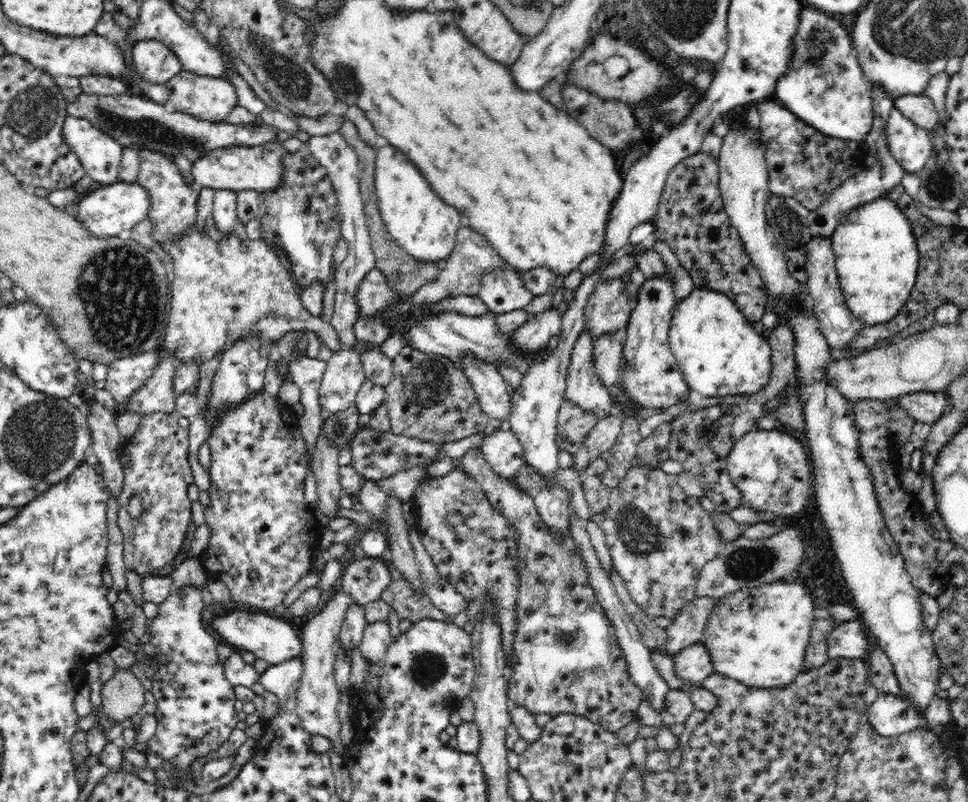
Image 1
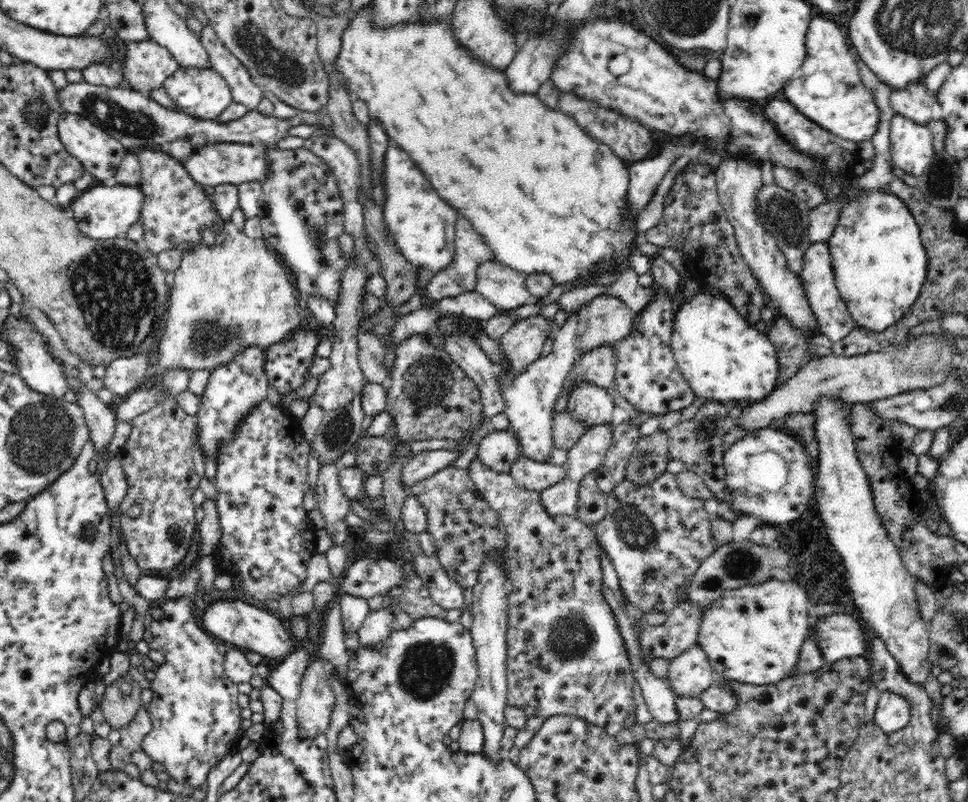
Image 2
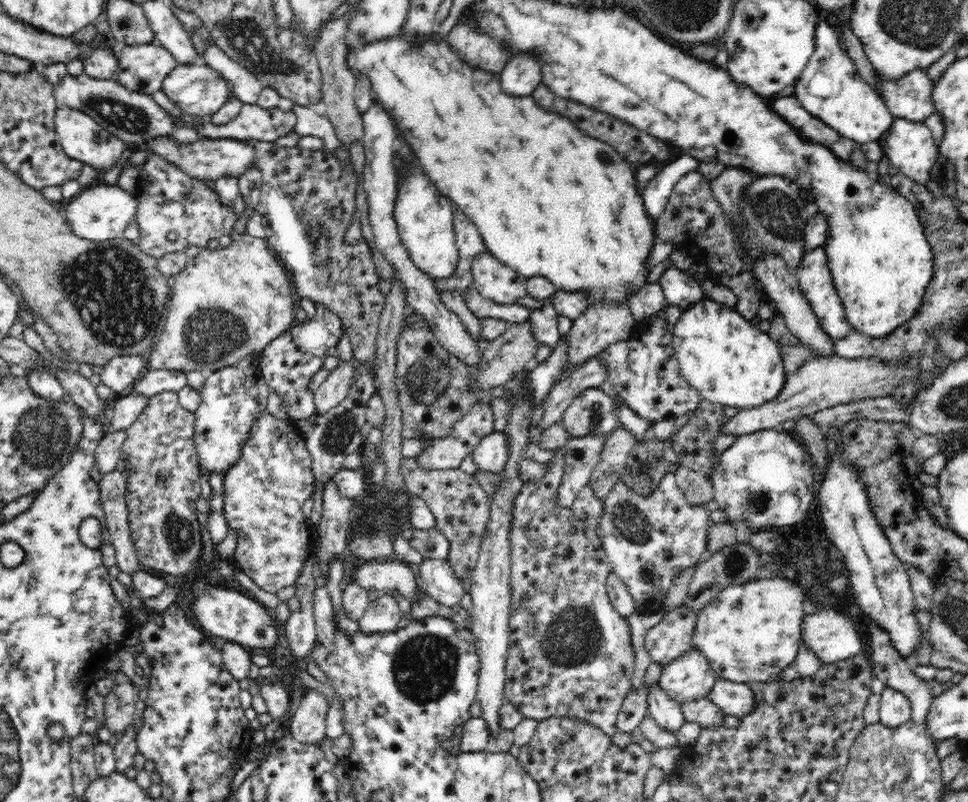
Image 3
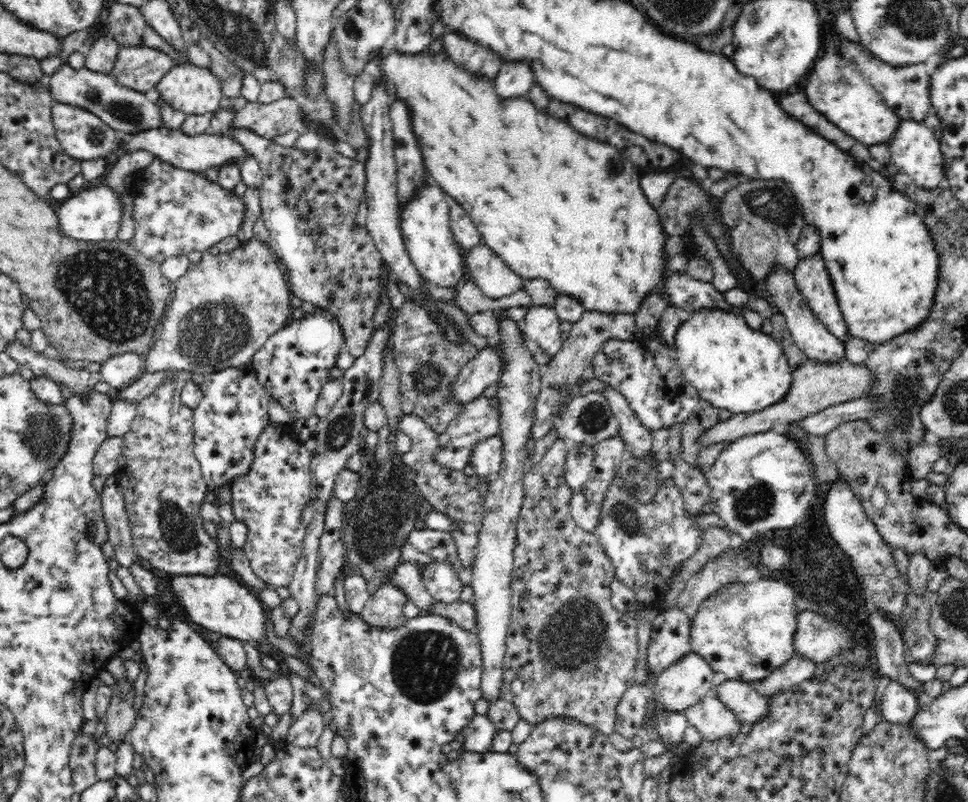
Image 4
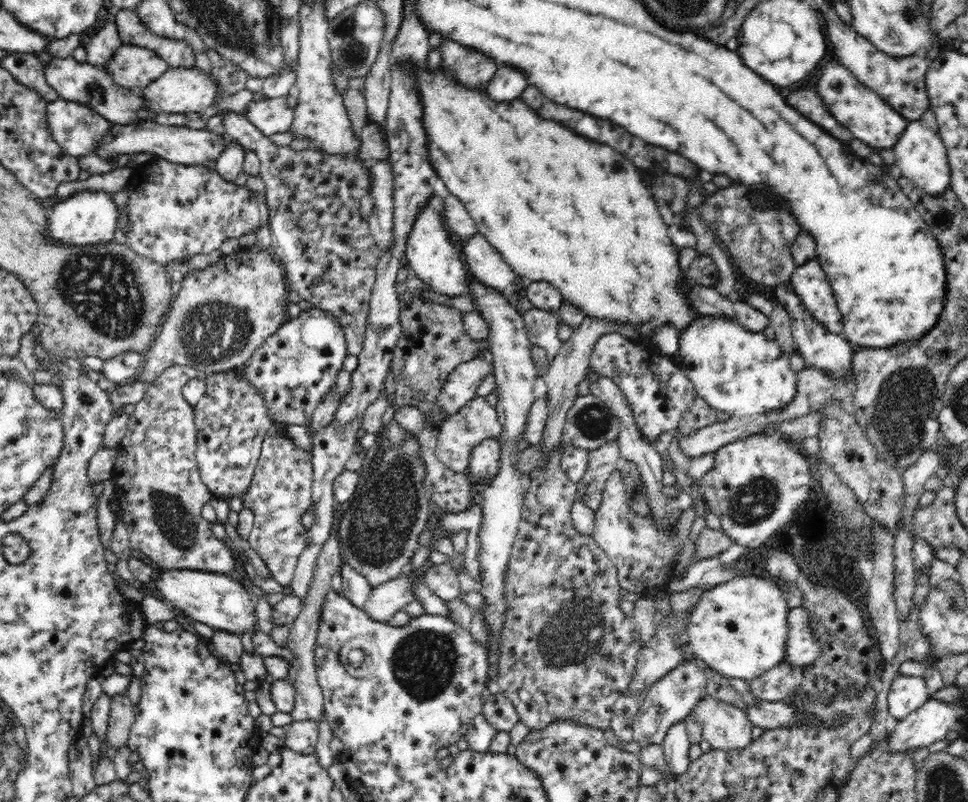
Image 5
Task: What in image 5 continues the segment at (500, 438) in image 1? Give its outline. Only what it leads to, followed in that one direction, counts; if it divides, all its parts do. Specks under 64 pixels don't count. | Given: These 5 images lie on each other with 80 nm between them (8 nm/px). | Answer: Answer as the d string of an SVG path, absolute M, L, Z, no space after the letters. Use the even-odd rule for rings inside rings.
M489 438L476 445L469 456L469 471L476 477L494 478L499 471L501 444L498 438Z

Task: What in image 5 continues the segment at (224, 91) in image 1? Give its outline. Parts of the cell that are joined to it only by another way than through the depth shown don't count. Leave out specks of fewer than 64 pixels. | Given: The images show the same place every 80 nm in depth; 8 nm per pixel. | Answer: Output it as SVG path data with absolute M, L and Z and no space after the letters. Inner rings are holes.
M170 67L156 82L152 82L148 88L139 91L139 93L146 99L148 109L162 117L163 114L168 113L184 114L194 112L198 114L198 112L217 104L215 99L217 98L218 89L218 84L216 84L216 80L212 79L211 74L206 74L198 67Z

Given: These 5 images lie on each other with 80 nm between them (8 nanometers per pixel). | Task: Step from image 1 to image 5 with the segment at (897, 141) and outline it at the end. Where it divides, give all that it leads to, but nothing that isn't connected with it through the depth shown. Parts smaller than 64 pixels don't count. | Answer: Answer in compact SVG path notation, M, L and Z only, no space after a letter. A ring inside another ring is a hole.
M908 121L898 143L891 149L895 155L895 164L902 171L903 179L909 180L916 187L930 195L940 194L949 188L950 165L947 151L937 131L926 127L921 121Z

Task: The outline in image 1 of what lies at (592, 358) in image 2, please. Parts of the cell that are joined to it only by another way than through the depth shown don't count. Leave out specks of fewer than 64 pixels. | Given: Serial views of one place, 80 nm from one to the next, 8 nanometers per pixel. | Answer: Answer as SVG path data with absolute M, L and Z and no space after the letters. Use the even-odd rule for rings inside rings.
M620 330L606 332L594 340L594 367L596 374L607 387L616 382L616 372L622 364L624 335Z

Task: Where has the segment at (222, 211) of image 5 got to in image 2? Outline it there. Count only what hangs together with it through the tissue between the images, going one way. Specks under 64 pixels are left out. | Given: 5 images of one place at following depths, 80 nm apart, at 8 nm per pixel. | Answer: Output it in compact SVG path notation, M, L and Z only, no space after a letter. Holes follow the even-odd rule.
M142 149L135 151L141 164L139 188L144 193L144 208L140 216L145 228L143 244L152 252L164 252L168 248L179 248L200 239L203 226L225 225L214 206L211 197L204 194L204 189L188 174L181 160L176 160L157 150Z

